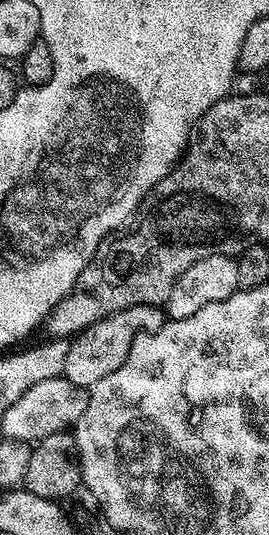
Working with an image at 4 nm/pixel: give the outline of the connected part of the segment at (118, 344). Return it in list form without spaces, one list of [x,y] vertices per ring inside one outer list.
[[[153,304],[117,310],[117,314],[109,314],[109,318],[93,322],[93,326],[89,326],[70,341],[62,377],[79,387],[91,389],[97,382],[101,382],[101,378],[113,374],[113,370],[117,370],[117,366],[121,366],[125,358],[129,358],[129,350],[140,334],[161,330],[164,323],[164,309]]]

